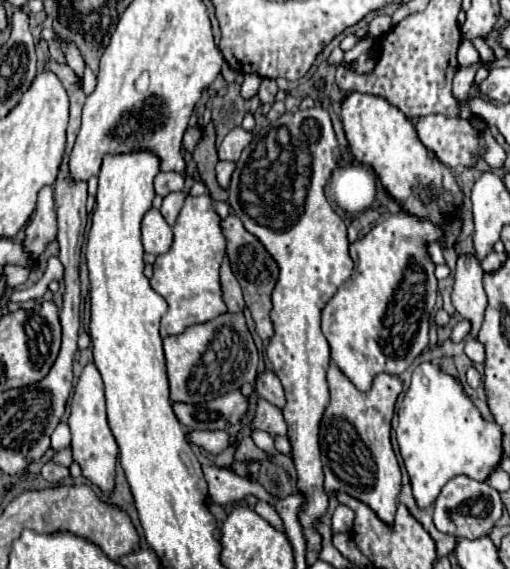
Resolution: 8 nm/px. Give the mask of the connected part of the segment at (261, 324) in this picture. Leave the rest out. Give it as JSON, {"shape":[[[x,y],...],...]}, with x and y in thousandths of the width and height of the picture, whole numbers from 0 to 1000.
{"shape":[[[447,378],[443,385],[435,385],[435,409],[443,417],[443,448],[447,448],[447,459],[451,459],[451,469],[455,469],[455,480],[459,487],[467,490],[471,504],[475,504],[475,515],[478,515],[478,529],[482,529],[482,540],[490,543],[494,550],[494,561],[498,561],[498,575],[502,575],[502,585],[510,589],[510,596],[522,603],[537,578],[533,578],[533,568],[529,568],[529,543],[533,543],[533,533],[529,533],[529,515],[541,501],[541,490],[545,490],[545,466],[541,459],[529,452],[529,445],[514,434],[514,427],[478,402],[475,388],[463,381],[463,378]]]}

